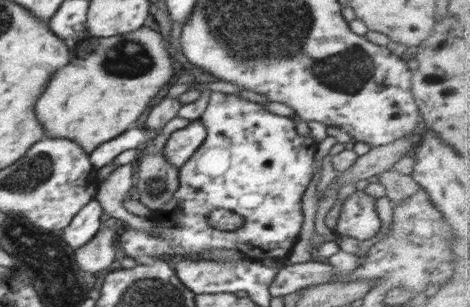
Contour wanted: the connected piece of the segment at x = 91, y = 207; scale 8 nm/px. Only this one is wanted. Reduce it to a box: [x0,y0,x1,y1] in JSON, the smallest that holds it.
[62,195,105,251]

